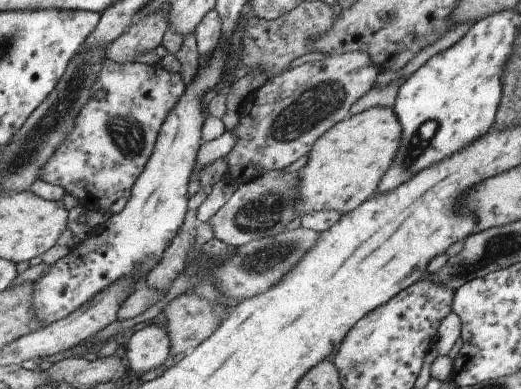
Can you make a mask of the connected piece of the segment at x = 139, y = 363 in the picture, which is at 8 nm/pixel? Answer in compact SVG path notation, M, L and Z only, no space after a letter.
M150 324L133 332L123 357L132 371L143 373L149 369L159 367L170 350L170 339L162 324Z

